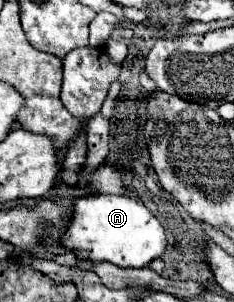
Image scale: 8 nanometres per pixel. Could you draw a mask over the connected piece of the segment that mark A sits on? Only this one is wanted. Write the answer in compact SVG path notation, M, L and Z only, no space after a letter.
M93 195L81 197L73 203L73 217L59 237L59 243L75 253L77 259L91 263L113 263L117 267L147 267L155 257L167 249L167 235L157 217L143 205L143 201L125 195Z

